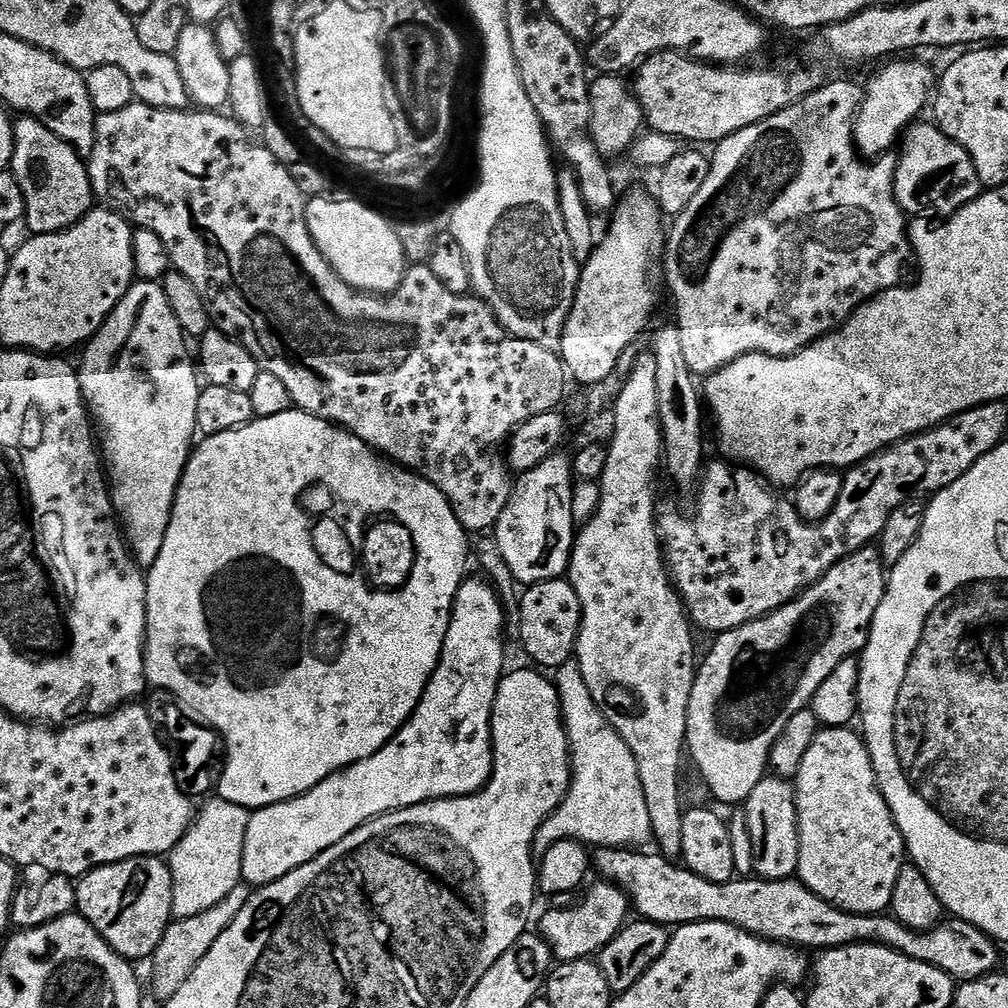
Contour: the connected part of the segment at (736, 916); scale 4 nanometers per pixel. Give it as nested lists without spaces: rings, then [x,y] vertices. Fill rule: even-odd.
[[[598,848],[594,852],[594,868],[601,872],[603,879],[609,884],[616,884],[628,896],[631,907],[636,908],[645,920],[665,926],[681,924],[697,924],[703,920],[717,920],[738,926],[750,934],[760,936],[764,940],[773,940],[775,944],[791,944],[793,948],[809,950],[827,950],[841,948],[851,944],[881,944],[890,950],[898,950],[918,962],[926,962],[938,970],[942,970],[957,982],[980,980],[983,976],[991,976],[1000,964],[1000,952],[997,941],[993,940],[982,930],[978,930],[970,922],[945,918],[940,924],[925,932],[910,930],[910,926],[902,926],[891,914],[854,914],[826,902],[818,894],[814,894],[801,884],[799,879],[762,880],[759,878],[733,878],[725,884],[706,882],[706,878],[698,878],[698,874],[689,872],[679,863],[673,862],[663,854],[648,850],[633,850],[630,848]]]

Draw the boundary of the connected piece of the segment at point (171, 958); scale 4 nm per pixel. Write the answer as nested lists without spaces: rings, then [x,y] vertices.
[[[241,886],[232,890],[222,902],[218,902],[218,906],[214,906],[214,910],[206,910],[206,914],[196,914],[194,918],[185,920],[173,919],[172,923],[168,925],[162,942],[157,946],[156,953],[150,957],[152,992],[157,996],[157,1001],[163,1002],[174,998],[174,994],[178,994],[182,982],[186,982],[186,978],[190,978],[194,966],[198,966],[198,962],[202,962],[202,958],[206,958],[210,946],[214,946],[214,942],[218,942],[218,938],[222,938],[226,926],[230,926],[230,922],[234,922],[234,918],[238,918],[238,913],[242,911],[242,906],[246,906],[249,895],[249,889]]]

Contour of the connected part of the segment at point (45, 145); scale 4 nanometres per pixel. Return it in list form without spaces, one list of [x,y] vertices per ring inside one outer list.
[[[27,114],[19,119],[12,129],[16,145],[12,151],[10,170],[14,178],[18,178],[18,186],[22,186],[22,198],[26,198],[23,223],[28,224],[27,231],[32,234],[64,232],[94,207],[85,157],[41,120]]]

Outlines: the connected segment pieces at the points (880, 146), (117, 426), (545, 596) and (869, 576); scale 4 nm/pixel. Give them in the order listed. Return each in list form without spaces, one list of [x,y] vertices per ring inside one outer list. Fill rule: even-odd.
[[[896,58],[885,63],[885,68],[874,73],[872,81],[864,88],[864,100],[856,115],[853,142],[865,161],[879,160],[897,147],[905,128],[919,117],[916,115],[923,110],[924,103],[927,100],[929,103],[930,90],[937,87],[938,76],[932,73],[931,66],[912,59],[916,58]]]
[[[142,280],[133,283],[100,331],[88,341],[83,349],[84,365],[78,368],[80,392],[102,437],[102,456],[110,481],[112,506],[128,551],[144,570],[154,566],[162,551],[162,542],[166,542],[176,491],[198,436],[196,415],[202,380],[193,357],[192,360],[188,357],[187,343],[184,331],[178,326],[178,318],[174,318],[174,310],[170,310],[170,302],[166,302],[163,283]]]
[[[564,578],[533,584],[525,587],[523,592],[524,597],[520,600],[520,644],[525,654],[533,660],[529,660],[533,665],[544,670],[561,668],[576,655],[582,622],[578,594]]]
[[[869,546],[850,554],[838,562],[806,591],[786,606],[774,610],[761,620],[738,626],[715,637],[708,657],[699,661],[696,681],[690,694],[688,707],[688,739],[686,752],[696,763],[706,787],[716,800],[724,804],[743,805],[754,794],[754,786],[762,782],[770,765],[768,759],[772,747],[790,718],[809,707],[822,682],[834,674],[838,662],[853,659],[863,653],[868,644],[868,632],[872,619],[884,597],[886,565],[880,557],[880,549]]]

